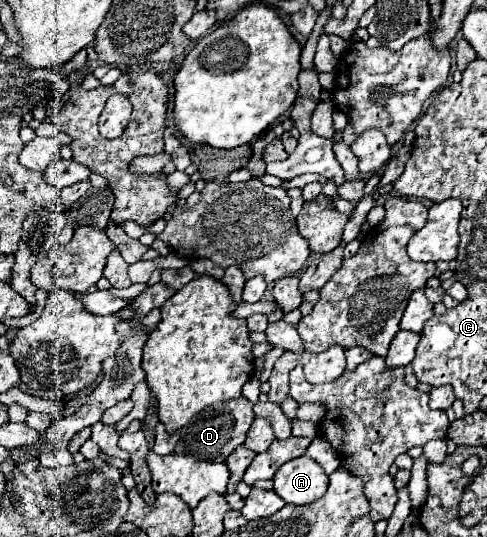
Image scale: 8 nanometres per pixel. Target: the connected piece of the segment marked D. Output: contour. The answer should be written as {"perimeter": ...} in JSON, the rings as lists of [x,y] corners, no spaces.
{"perimeter":[[[236,398],[236,400],[226,400],[226,402],[216,402],[210,408],[204,408],[200,414],[196,414],[190,424],[186,424],[180,430],[180,442],[176,446],[176,454],[190,454],[198,460],[218,460],[224,462],[236,446],[244,444],[246,432],[254,420],[252,412],[252,402],[246,398]]]}

